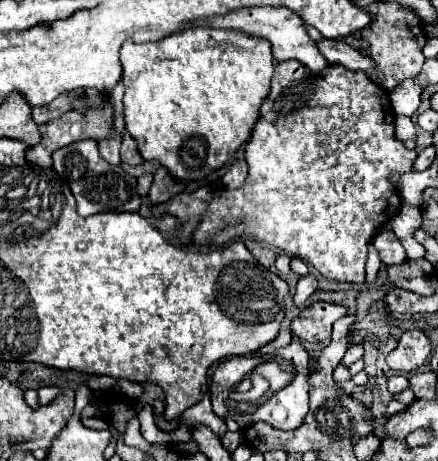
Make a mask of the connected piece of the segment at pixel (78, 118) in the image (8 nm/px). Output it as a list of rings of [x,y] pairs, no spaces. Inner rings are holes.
[[[107,103],[107,107],[101,107],[99,111],[69,111],[67,115],[61,115],[59,119],[53,119],[49,123],[39,125],[41,143],[27,147],[25,157],[31,165],[39,167],[51,167],[51,153],[71,145],[79,139],[99,139],[103,135],[109,135],[113,127],[113,105]]]

